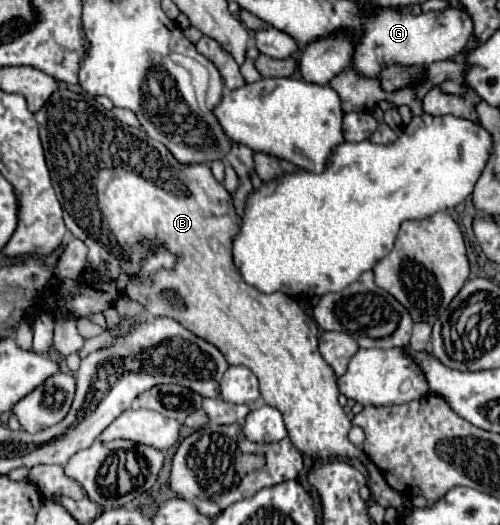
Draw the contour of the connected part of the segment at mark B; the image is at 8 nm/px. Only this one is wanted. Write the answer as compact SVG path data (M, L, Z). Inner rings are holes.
M60 86L36 112L44 156L56 196L64 210L66 228L90 250L86 270L104 282L114 282L120 274L134 276L140 272L140 264L148 254L144 242L150 246L164 246L176 256L174 268L158 270L150 280L128 282L124 294L142 304L152 316L174 318L198 338L214 344L224 354L228 364L250 368L260 380L260 394L264 402L280 410L284 416L288 436L296 450L312 456L314 460L328 460L332 456L358 460L372 478L374 500L384 508L402 506L404 496L392 490L366 454L348 440L348 430L352 424L338 404L338 378L318 352L318 326L314 318L286 294L264 294L254 286L248 286L234 268L232 238L238 230L238 216L226 188L216 182L208 164L182 164L162 142L152 140L144 130L130 128L112 118L112 112L104 110L92 96L68 90L66 86ZM100 264L106 264L106 274L98 272Z

